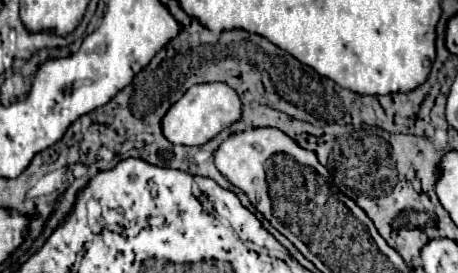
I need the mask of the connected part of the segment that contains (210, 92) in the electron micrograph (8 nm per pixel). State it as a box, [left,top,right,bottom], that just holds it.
[162,83,242,145]

